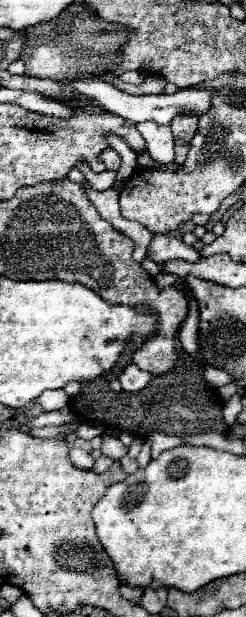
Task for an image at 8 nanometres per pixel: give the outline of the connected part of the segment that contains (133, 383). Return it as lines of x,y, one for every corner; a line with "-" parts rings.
132,362
132,364
128,364
128,366
122,370
122,374
118,376
118,380
120,380
120,384
122,384
122,388
124,388
126,392
136,392
136,390
142,390
142,388
148,384
150,374
144,372
144,370
140,370
140,368

